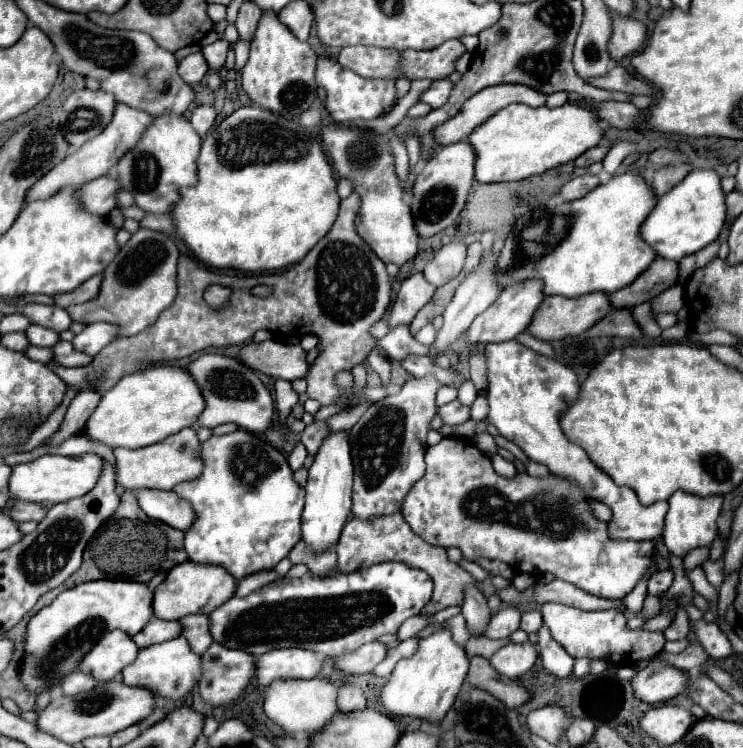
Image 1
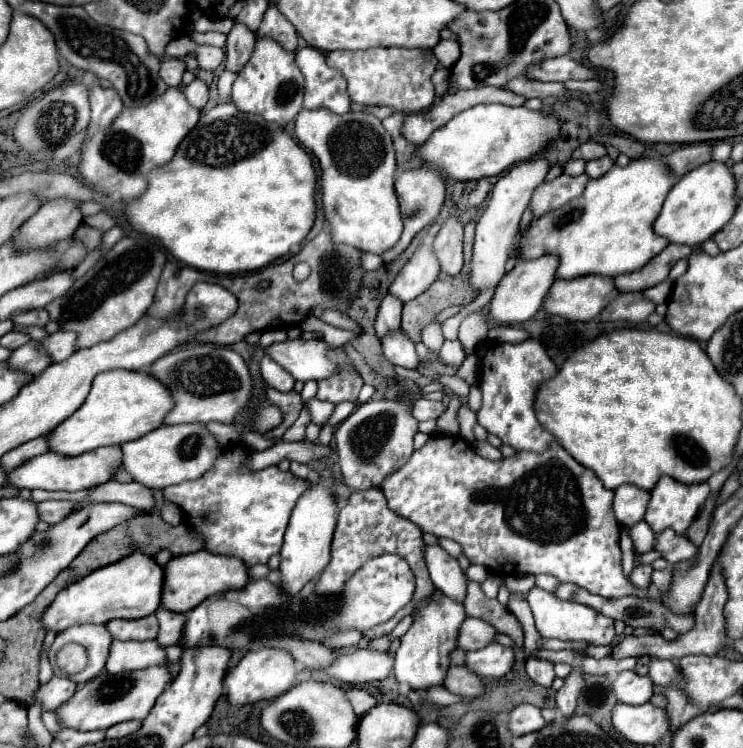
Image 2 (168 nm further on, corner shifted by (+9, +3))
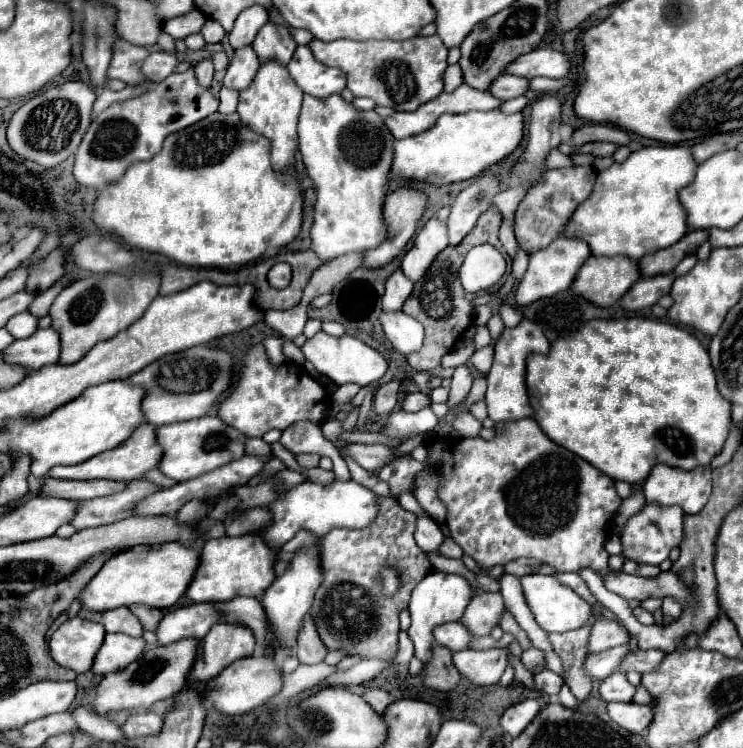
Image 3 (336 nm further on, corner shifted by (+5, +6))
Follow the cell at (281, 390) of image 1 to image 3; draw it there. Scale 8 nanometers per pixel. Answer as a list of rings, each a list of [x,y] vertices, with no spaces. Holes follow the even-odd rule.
[[[287,340],[285,346],[283,346],[283,354],[285,354],[285,360],[289,360],[289,362],[297,362],[297,364],[303,364],[303,362],[305,362],[301,348],[295,346],[295,344],[289,342],[289,340]]]

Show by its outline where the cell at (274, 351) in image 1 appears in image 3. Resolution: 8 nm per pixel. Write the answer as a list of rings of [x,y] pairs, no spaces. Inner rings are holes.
[[[319,332],[319,334],[315,334],[313,338],[309,338],[305,342],[303,354],[305,354],[307,360],[313,362],[313,366],[315,366],[317,372],[321,372],[323,376],[327,376],[335,384],[355,382],[359,386],[367,386],[371,382],[377,382],[387,372],[387,366],[389,366],[387,360],[385,360],[385,356],[381,356],[377,350],[373,350],[363,340],[359,340],[359,338],[351,336],[351,334],[329,336],[325,332]]]

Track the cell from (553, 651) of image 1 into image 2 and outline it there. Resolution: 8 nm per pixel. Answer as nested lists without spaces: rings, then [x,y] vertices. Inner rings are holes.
[[[529,655],[529,657],[527,657],[527,665],[525,665],[527,675],[529,675],[535,683],[539,683],[539,685],[543,685],[543,687],[551,687],[553,679],[555,679],[555,669],[553,669],[553,667],[555,667],[555,665],[553,665],[551,661],[539,659],[539,657],[535,657],[535,655]]]

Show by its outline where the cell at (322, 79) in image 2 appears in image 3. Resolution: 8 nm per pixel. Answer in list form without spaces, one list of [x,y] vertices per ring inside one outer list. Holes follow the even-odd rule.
[[[297,46],[287,70],[297,86],[315,98],[327,98],[329,94],[339,94],[345,88],[343,72],[317,62],[309,46]]]

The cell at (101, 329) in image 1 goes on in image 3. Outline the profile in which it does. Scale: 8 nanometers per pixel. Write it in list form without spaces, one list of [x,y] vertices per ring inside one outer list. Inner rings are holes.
[[[51,328],[37,330],[29,338],[15,340],[1,352],[1,356],[3,362],[23,366],[27,372],[41,370],[59,360],[59,334]]]

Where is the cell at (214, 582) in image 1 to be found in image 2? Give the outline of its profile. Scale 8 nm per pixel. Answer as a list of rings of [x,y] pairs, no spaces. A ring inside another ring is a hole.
[[[205,549],[189,555],[173,557],[165,565],[165,579],[163,579],[163,593],[161,593],[161,607],[175,611],[175,613],[187,613],[195,609],[199,603],[203,603],[207,597],[215,593],[235,591],[243,589],[243,585],[249,583],[247,567],[243,561],[235,557],[223,557],[223,555],[211,555]]]

